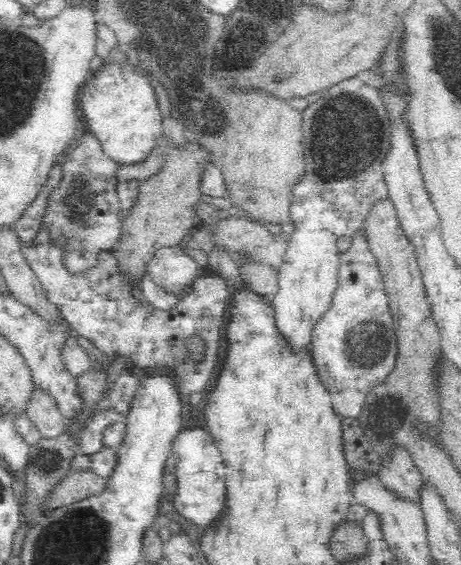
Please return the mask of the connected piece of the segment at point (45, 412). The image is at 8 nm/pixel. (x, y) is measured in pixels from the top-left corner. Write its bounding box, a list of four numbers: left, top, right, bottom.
[28,389,67,440]

